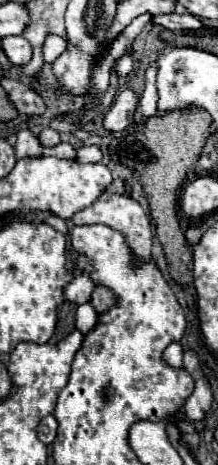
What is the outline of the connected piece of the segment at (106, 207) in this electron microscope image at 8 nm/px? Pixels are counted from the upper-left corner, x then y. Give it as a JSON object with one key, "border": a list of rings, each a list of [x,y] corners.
{"border":[[[105,191],[93,205],[75,213],[71,219],[75,225],[103,223],[115,231],[121,231],[129,245],[135,247],[135,255],[141,261],[151,257],[151,229],[149,219],[139,201],[127,195],[113,195]]]}

